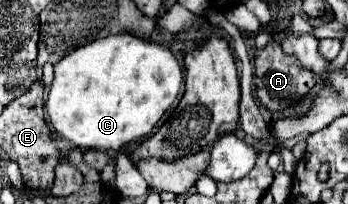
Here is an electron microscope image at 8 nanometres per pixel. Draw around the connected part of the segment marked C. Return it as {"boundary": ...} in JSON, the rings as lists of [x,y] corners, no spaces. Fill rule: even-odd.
{"boundary":[[[129,33],[107,35],[65,55],[55,65],[55,79],[47,95],[49,123],[59,137],[65,137],[81,149],[117,151],[123,145],[147,137],[153,131],[165,111],[175,103],[181,91],[181,83],[183,69],[169,47],[133,37]]]}

